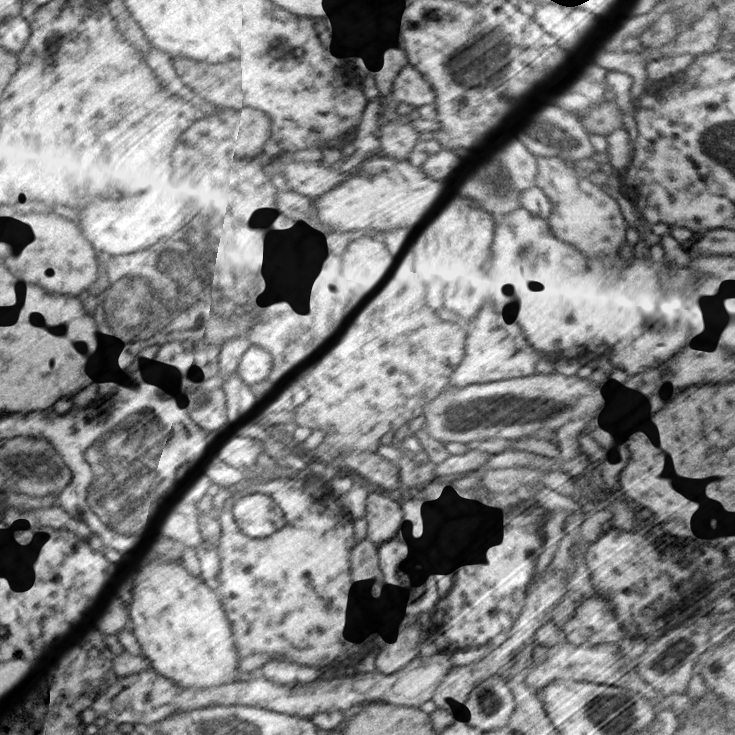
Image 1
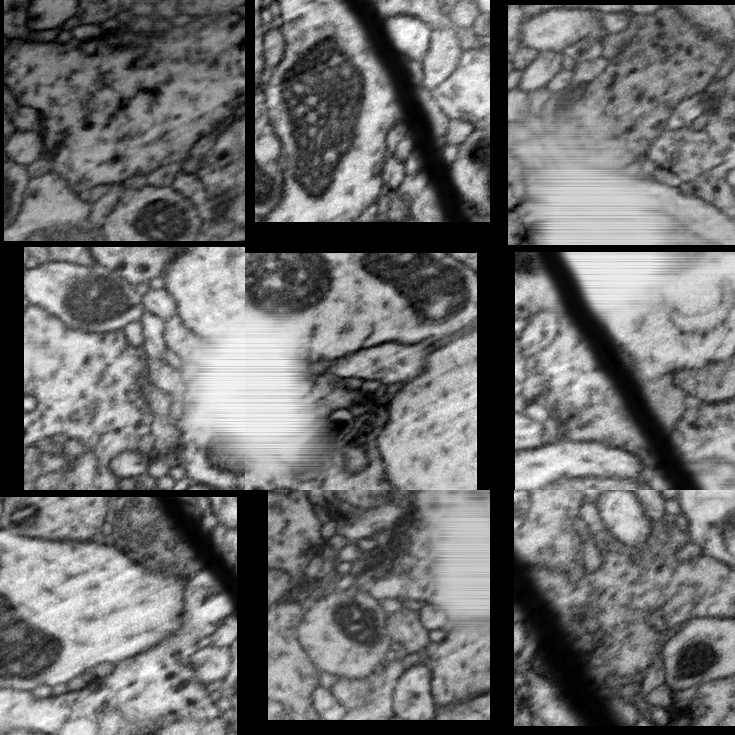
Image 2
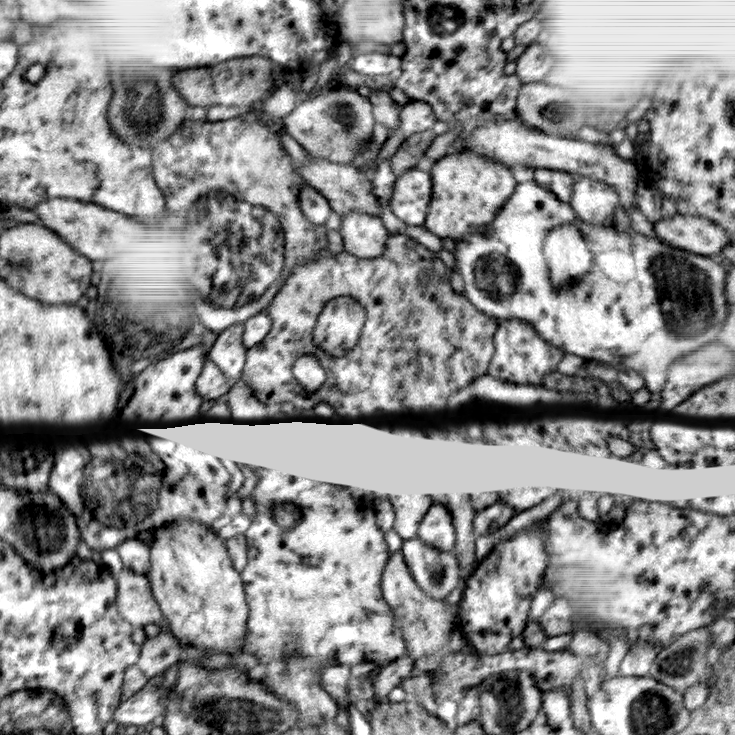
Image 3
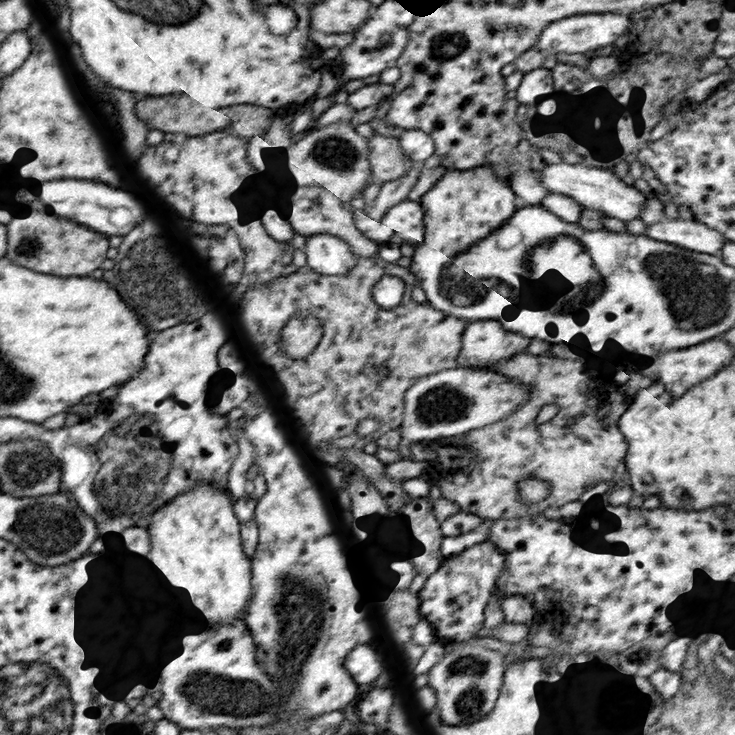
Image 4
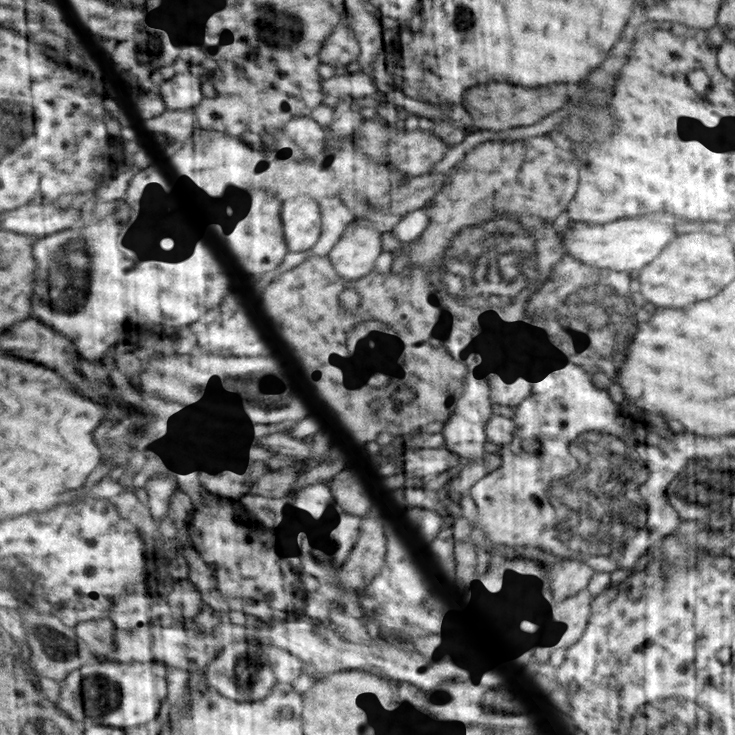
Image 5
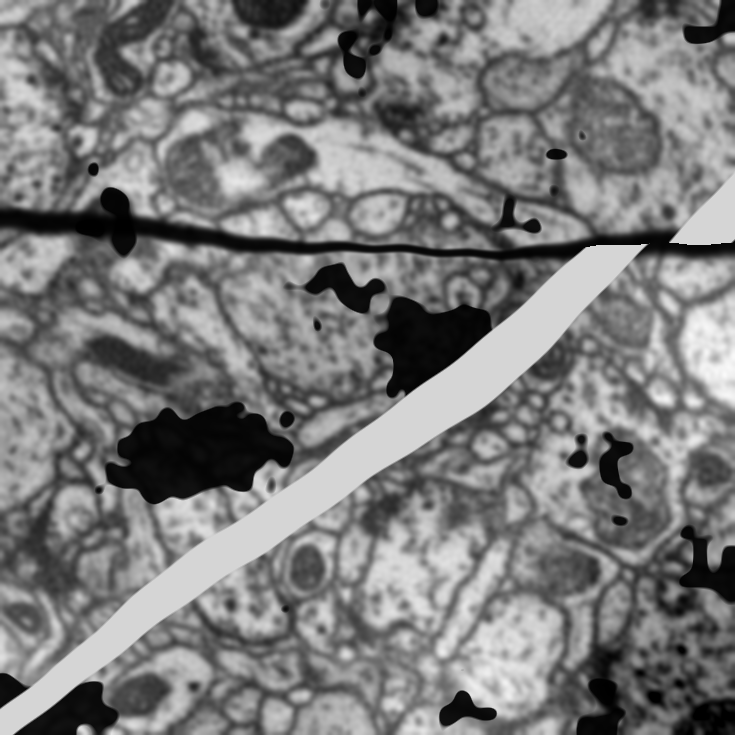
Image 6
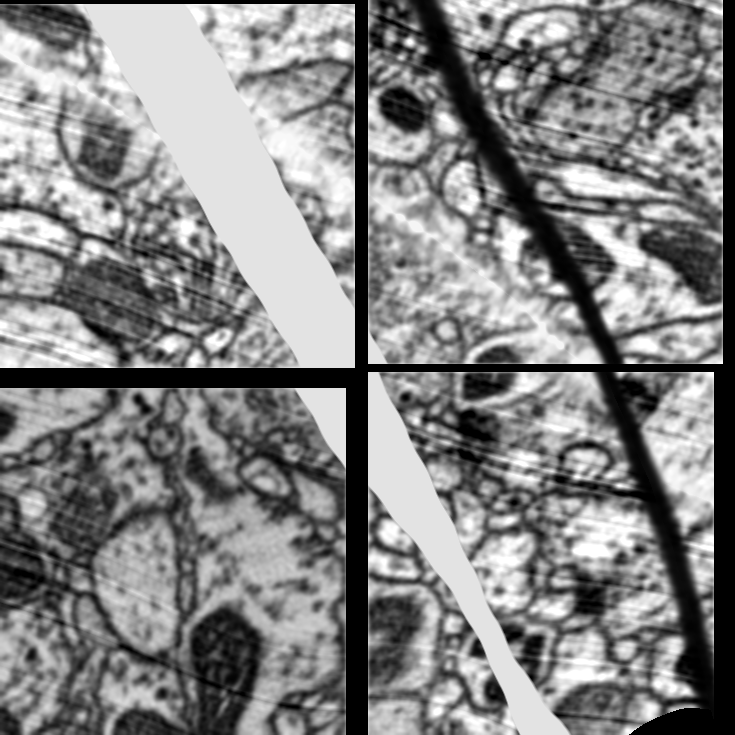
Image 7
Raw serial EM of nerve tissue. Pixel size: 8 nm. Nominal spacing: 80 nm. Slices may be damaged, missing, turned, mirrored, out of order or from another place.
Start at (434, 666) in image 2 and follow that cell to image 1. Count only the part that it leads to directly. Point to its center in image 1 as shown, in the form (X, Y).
(452, 237)

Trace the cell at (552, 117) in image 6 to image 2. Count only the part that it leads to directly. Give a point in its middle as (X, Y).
(593, 377)

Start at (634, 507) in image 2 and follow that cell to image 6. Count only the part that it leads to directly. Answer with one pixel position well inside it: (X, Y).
(383, 213)

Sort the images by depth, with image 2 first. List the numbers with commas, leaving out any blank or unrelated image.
2, 7, 4, 3, 5, 1, 6

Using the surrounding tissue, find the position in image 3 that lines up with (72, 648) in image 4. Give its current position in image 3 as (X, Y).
(72, 676)

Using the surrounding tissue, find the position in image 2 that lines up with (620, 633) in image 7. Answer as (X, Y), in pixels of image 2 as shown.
(80, 182)

